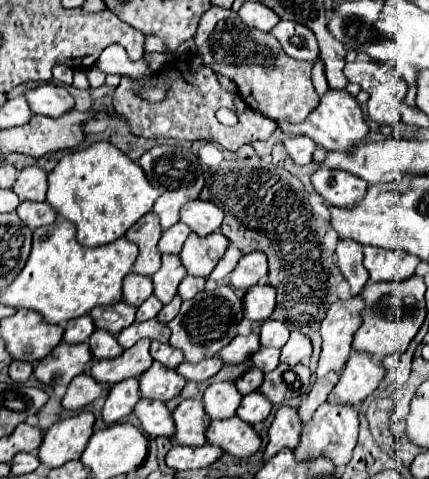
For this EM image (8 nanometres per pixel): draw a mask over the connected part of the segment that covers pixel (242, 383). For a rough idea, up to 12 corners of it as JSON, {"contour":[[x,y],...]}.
{"contour":[[250,368],[234,384],[240,394],[258,390],[264,372]]}

